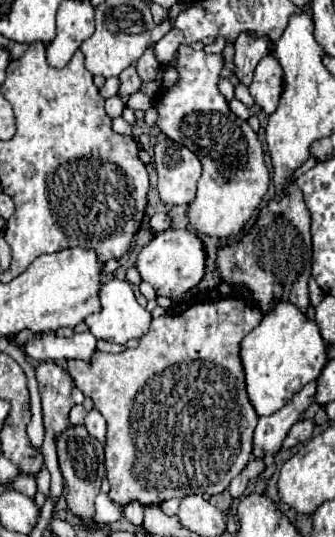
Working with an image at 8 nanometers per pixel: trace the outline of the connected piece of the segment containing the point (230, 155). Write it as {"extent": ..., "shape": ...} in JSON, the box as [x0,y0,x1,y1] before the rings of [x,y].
{"extent":[155,29,269,239],"shape":[[[171,29],[157,45],[155,57],[159,63],[169,63],[173,53],[179,49],[179,59],[175,69],[181,81],[167,93],[159,93],[155,107],[159,111],[157,127],[173,141],[191,149],[203,165],[203,175],[195,199],[189,203],[189,223],[199,231],[215,239],[227,239],[239,235],[255,209],[259,207],[263,195],[269,189],[269,169],[263,157],[263,145],[251,125],[239,119],[227,105],[227,99],[219,93],[217,81],[223,71],[221,55],[207,55],[205,51],[195,53],[191,47],[183,45],[179,31]]]}

